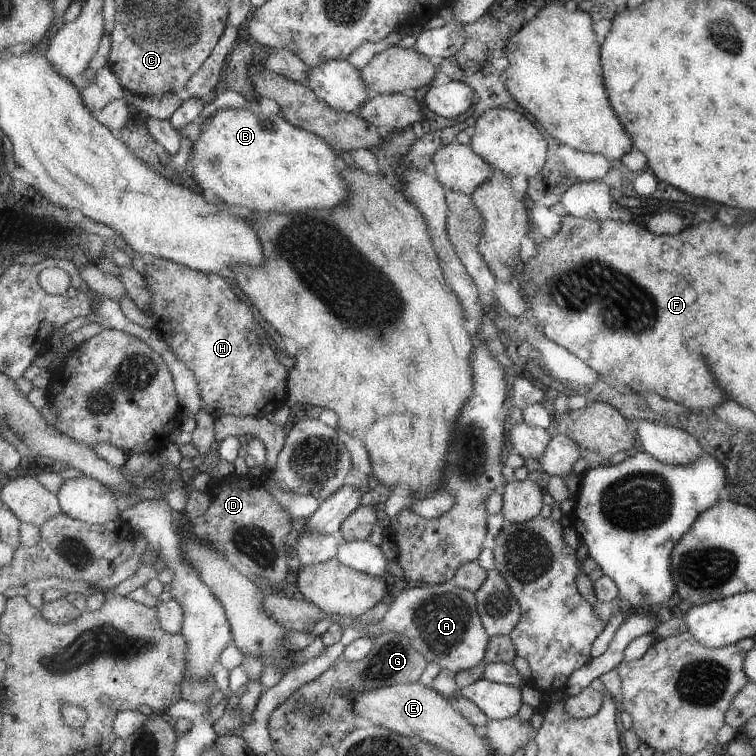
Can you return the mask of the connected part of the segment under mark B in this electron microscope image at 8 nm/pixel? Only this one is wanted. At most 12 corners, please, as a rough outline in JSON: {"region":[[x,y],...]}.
{"region":[[219,109],[188,171],[261,214],[333,208],[341,160],[281,114]]}

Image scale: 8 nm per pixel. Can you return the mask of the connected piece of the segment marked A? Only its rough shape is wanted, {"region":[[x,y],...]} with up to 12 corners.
{"region":[[410,585],[381,628],[429,662],[478,670],[491,637],[476,594]]}

